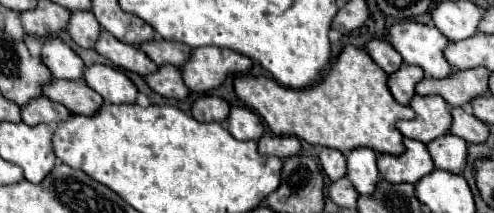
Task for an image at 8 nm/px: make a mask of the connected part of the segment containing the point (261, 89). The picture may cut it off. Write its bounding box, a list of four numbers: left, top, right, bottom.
[234,45,414,157]

